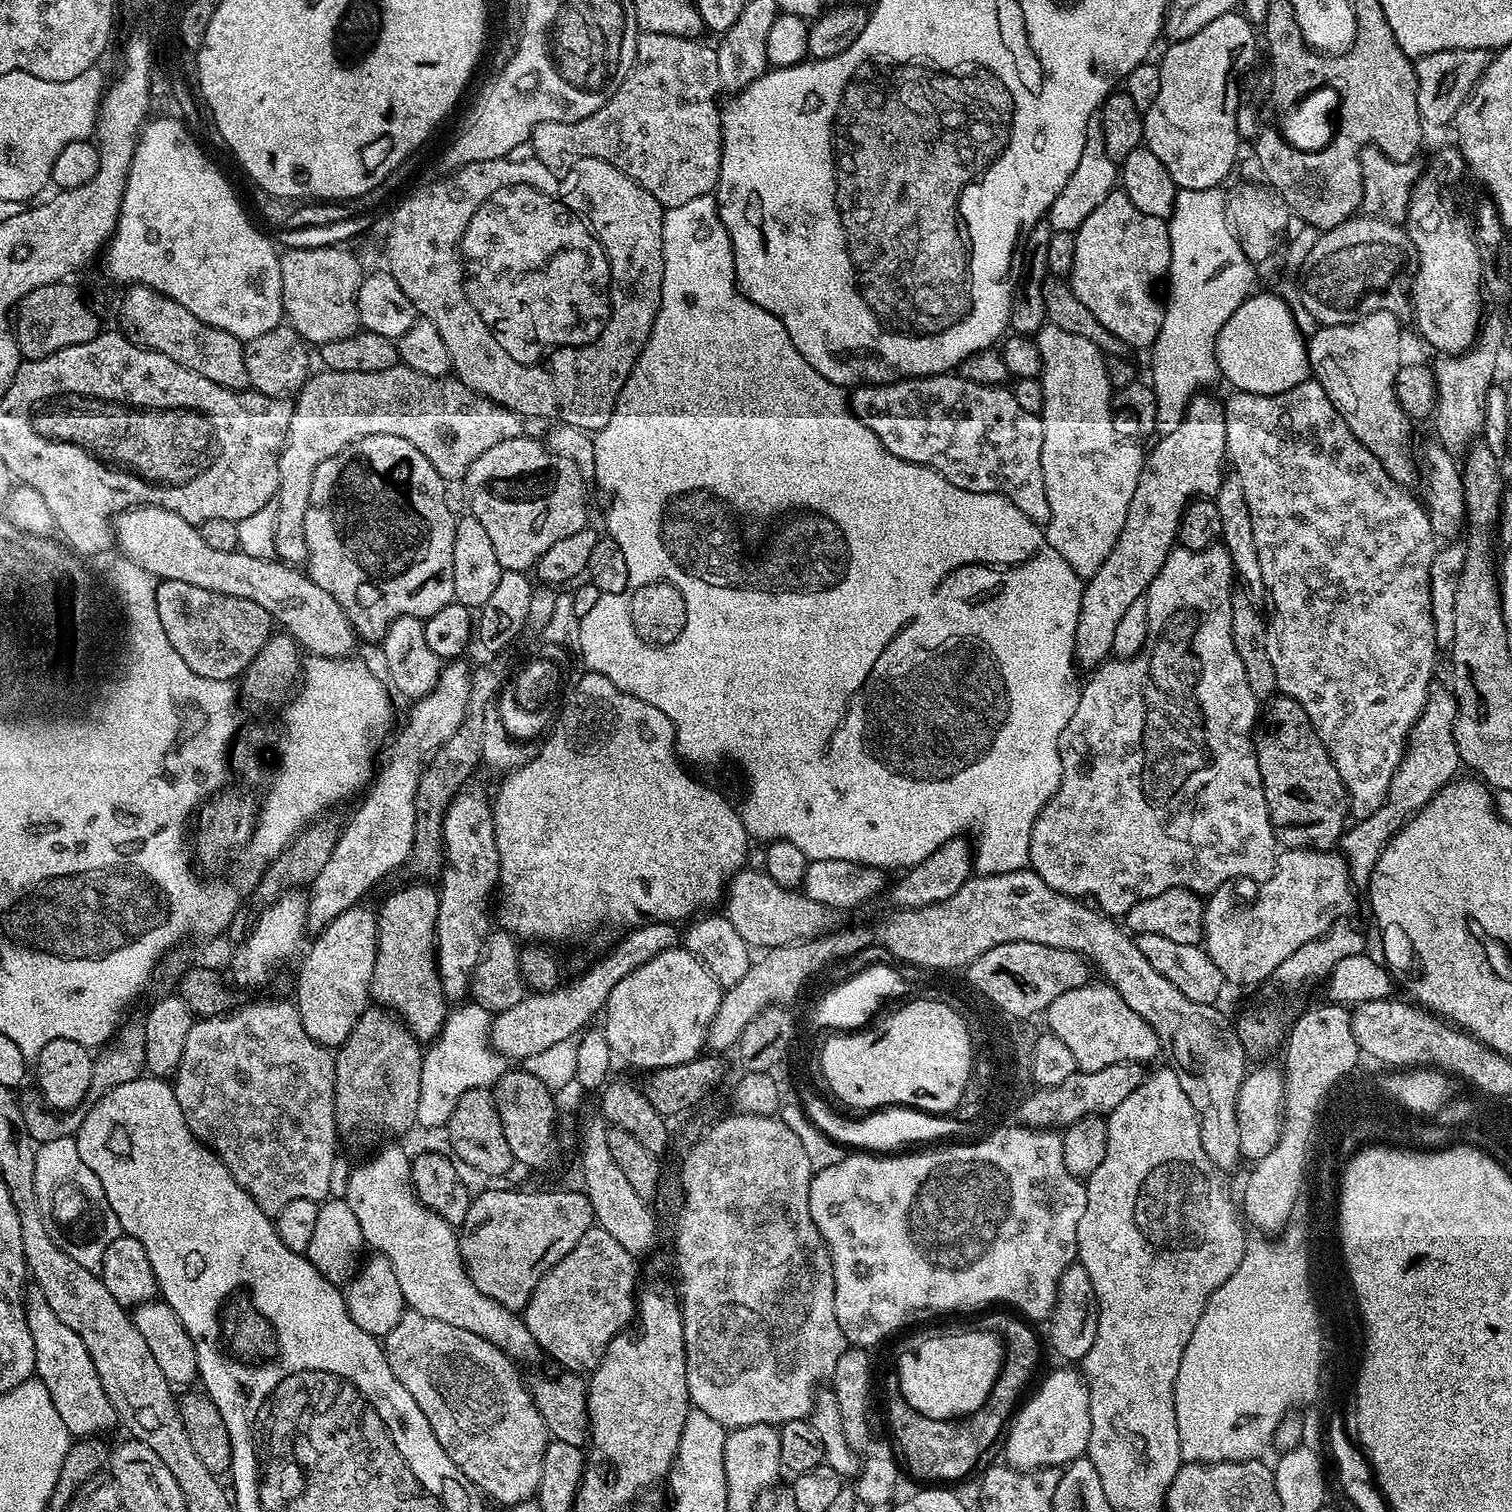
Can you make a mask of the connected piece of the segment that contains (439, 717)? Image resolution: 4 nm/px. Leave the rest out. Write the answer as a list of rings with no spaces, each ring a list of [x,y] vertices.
[[[467,659],[447,661],[440,669],[440,676],[436,679],[436,685],[431,692],[427,692],[421,700],[415,701],[408,712],[408,721],[404,724],[404,729],[396,736],[396,741],[388,748],[388,757],[384,760],[384,765],[379,765],[370,787],[367,789],[364,801],[360,804],[360,809],[352,816],[349,824],[345,823],[340,830],[340,837],[334,846],[334,854],[330,854],[330,862],[318,870],[318,874],[310,885],[310,895],[308,896],[308,927],[307,931],[318,934],[338,914],[342,914],[346,909],[352,908],[365,899],[364,895],[379,882],[383,876],[394,871],[395,868],[404,865],[409,861],[414,846],[414,798],[418,794],[418,784],[424,773],[424,767],[432,756],[444,745],[454,738],[458,726],[462,726],[466,706],[470,700],[470,664]]]

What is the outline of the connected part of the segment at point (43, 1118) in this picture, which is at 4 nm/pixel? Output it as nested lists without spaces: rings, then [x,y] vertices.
[[[143,1023],[128,1024],[122,1030],[120,1028],[115,1033],[111,1043],[101,1047],[98,1055],[93,1059],[92,1081],[90,1082],[90,1090],[86,1094],[84,1103],[72,1109],[70,1112],[57,1112],[55,1110],[43,1110],[44,1112],[40,1112],[41,1105],[39,1103],[37,1103],[38,1105],[27,1103],[23,1105],[26,1130],[30,1130],[30,1138],[34,1138],[37,1145],[41,1145],[46,1142],[57,1141],[58,1138],[66,1138],[67,1136],[75,1137],[76,1131],[82,1126],[82,1122],[86,1118],[89,1106],[98,1103],[110,1090],[122,1086],[122,1082],[140,1079],[142,1075],[142,1061],[144,1059]]]

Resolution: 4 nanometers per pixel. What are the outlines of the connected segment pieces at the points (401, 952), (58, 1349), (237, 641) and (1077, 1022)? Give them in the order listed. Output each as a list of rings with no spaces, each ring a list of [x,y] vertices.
[[[412,882],[416,884],[408,884],[405,888],[400,888],[397,892],[392,892],[384,900],[384,905],[379,905],[378,919],[376,922],[376,957],[374,958],[374,978],[372,979],[372,994],[371,999],[377,1005],[383,1006],[390,1012],[396,1013],[404,1025],[416,1035],[417,1040],[421,1042],[431,1042],[436,1039],[439,1032],[443,1028],[444,1020],[447,1019],[450,1011],[450,1001],[444,994],[444,987],[440,981],[440,971],[436,969],[436,919],[438,918],[438,906],[440,898],[435,887],[432,888],[428,882]]]
[[[39,1290],[29,1291],[23,1297],[22,1307],[30,1326],[30,1338],[34,1338],[35,1379],[50,1390],[50,1402],[54,1402],[54,1410],[58,1410],[62,1422],[66,1422],[68,1433],[73,1438],[96,1438],[104,1434],[100,1432],[117,1427],[116,1411],[110,1406],[110,1398],[106,1398],[106,1390],[102,1390],[102,1382],[98,1382],[98,1370],[94,1370],[94,1362],[90,1362],[86,1342],[54,1314],[50,1302]]]
[[[160,580],[156,586],[156,605],[158,618],[162,622],[162,630],[166,630],[166,638],[170,638],[170,646],[182,654],[182,662],[194,670],[202,678],[235,681],[243,677],[252,659],[262,650],[269,636],[274,632],[274,621],[258,602],[250,602],[246,598],[234,598],[226,594],[214,594],[210,590],[202,590],[198,586],[190,586],[190,582],[177,580]]]
[[[1089,982],[1066,994],[1054,998],[1046,1013],[1047,1031],[1054,1033],[1074,1054],[1079,1071],[1093,1072],[1102,1066],[1115,1064],[1138,1064],[1149,1062],[1162,1052],[1154,1030],[1118,994],[1118,990],[1107,982]]]

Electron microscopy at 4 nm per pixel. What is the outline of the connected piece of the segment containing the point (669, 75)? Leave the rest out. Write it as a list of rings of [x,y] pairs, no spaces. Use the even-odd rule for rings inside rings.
[[[640,32],[636,38],[636,53],[634,62],[630,66],[628,73],[622,78],[622,86],[614,90],[614,94],[594,114],[590,114],[581,120],[574,122],[542,122],[534,126],[532,131],[532,145],[534,146],[534,158],[540,164],[546,165],[550,169],[555,169],[556,164],[571,161],[573,158],[598,158],[602,162],[610,162],[618,170],[625,172],[631,180],[638,182],[642,190],[654,194],[654,198],[663,206],[670,209],[674,206],[682,206],[686,202],[691,202],[699,196],[707,196],[715,193],[718,174],[720,173],[720,162],[722,160],[722,126],[720,125],[720,114],[722,111],[721,101],[716,101],[722,96],[720,79],[718,78],[718,54],[715,47],[710,43],[703,44],[703,39],[690,36],[675,36],[674,34],[654,34],[653,32]]]

